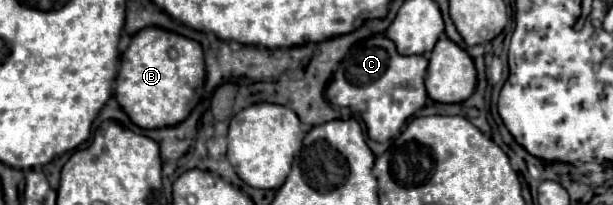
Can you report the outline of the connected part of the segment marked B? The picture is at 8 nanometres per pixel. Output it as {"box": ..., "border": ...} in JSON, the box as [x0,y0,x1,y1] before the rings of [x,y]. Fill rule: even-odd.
{"box":[115,26,205,130],"border":[[[151,26],[139,30],[131,38],[129,48],[123,52],[121,68],[115,80],[115,98],[121,104],[121,108],[127,112],[127,116],[133,120],[133,124],[137,124],[139,128],[147,128],[147,130],[167,128],[183,122],[189,116],[189,112],[201,100],[203,82],[205,82],[205,62],[203,62],[201,44],[181,34],[169,32],[165,28]]]}

